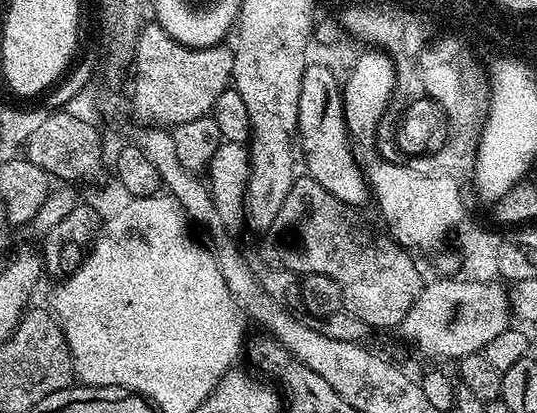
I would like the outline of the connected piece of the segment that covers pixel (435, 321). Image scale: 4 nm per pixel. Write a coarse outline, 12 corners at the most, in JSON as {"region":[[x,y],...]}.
{"region":[[428,280],[397,326],[427,357],[458,359],[509,328],[495,281]]}

